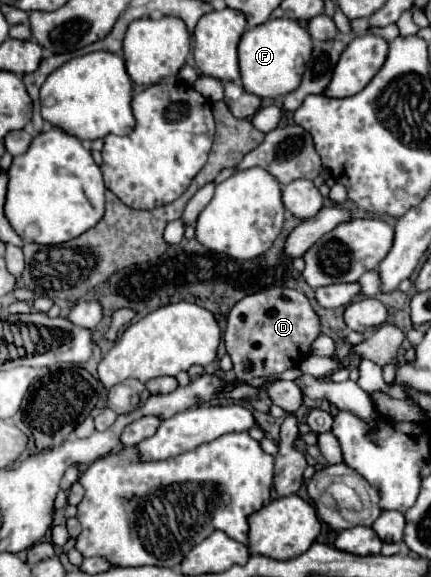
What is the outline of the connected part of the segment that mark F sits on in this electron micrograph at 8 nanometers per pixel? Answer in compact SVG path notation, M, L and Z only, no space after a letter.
M274 18L244 32L238 44L238 60L244 90L260 98L278 98L300 86L306 62L312 56L312 36L296 20Z

